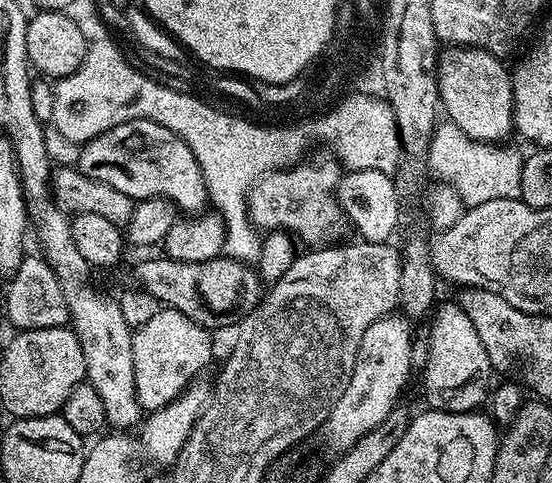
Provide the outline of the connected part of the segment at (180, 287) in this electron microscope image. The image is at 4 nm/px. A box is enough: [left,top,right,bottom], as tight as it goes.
[134,255,264,323]

